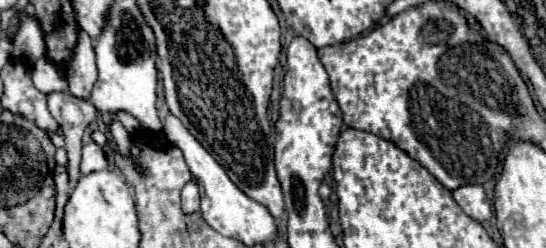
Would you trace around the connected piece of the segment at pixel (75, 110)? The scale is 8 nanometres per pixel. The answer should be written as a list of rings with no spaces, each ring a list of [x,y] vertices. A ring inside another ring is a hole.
[[[50,93],[48,109],[64,133],[66,151],[68,151],[68,173],[74,179],[78,175],[78,165],[80,165],[82,135],[86,127],[96,119],[98,111],[92,103],[80,101],[70,93]]]

